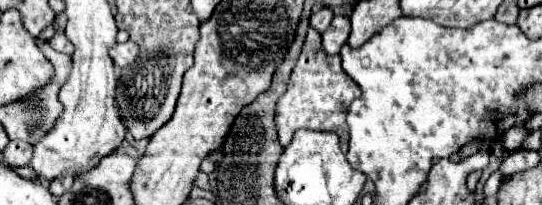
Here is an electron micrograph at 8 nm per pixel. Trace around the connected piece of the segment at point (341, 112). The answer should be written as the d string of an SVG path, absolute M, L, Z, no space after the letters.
M309 28L303 50L293 66L287 92L279 98L275 110L275 126L279 134L279 144L287 146L293 138L293 132L299 128L337 132L341 140L341 150L347 152L349 128L345 124L349 104L361 94L359 86L343 72L339 56L327 56L321 48L321 34L315 28Z

